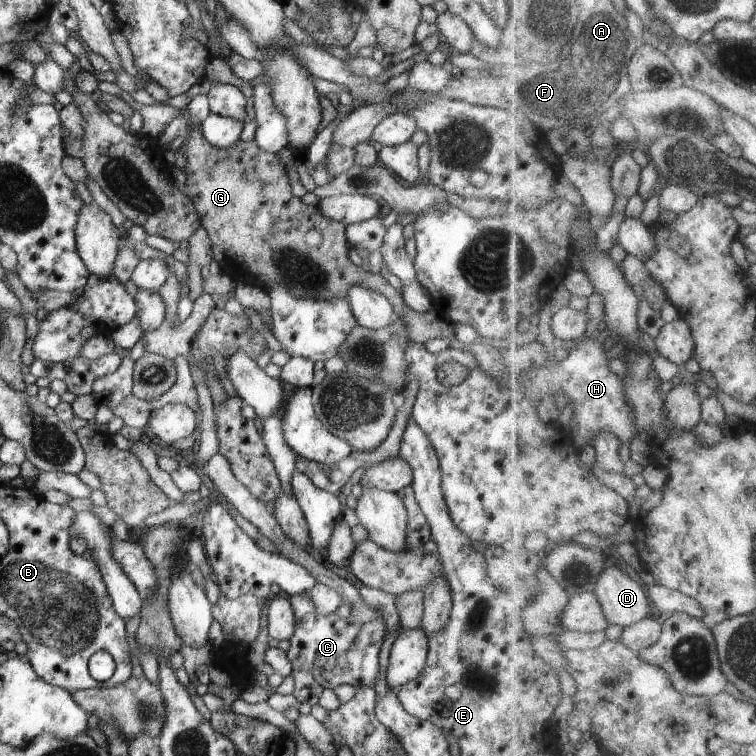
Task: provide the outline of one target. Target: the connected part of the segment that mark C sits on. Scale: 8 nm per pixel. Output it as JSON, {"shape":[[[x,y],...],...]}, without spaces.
{"shape":[[[298,593],[287,597],[293,608],[296,619],[296,628],[293,635],[289,638],[291,642],[290,648],[287,651],[293,668],[300,668],[312,674],[316,682],[323,689],[332,689],[340,685],[352,685],[355,687],[367,686],[372,687],[376,674],[378,674],[378,654],[380,646],[388,634],[385,627],[385,620],[381,617],[374,617],[374,620],[367,623],[356,623],[351,616],[339,618],[336,613],[328,616],[319,615],[312,604],[311,599],[306,593]]]}

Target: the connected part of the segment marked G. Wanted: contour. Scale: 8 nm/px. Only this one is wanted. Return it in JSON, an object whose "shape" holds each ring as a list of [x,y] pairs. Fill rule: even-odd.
{"shape":[[[198,124],[190,125],[183,145],[186,148],[183,154],[186,165],[182,169],[186,174],[186,192],[201,220],[201,226],[209,234],[214,260],[236,282],[258,285],[266,290],[274,283],[280,283],[294,296],[325,301],[345,297],[351,286],[365,286],[391,301],[396,316],[404,320],[406,312],[411,308],[405,303],[400,292],[380,273],[371,273],[360,265],[354,265],[348,258],[351,246],[345,235],[347,225],[326,218],[318,210],[318,206],[306,205],[302,203],[301,198],[292,194],[291,180],[288,179],[279,153],[262,150],[255,143],[255,139],[249,142],[238,139],[228,148],[215,147],[205,139]],[[312,228],[319,230],[323,237],[322,244],[316,248],[310,247],[304,239]]]}

